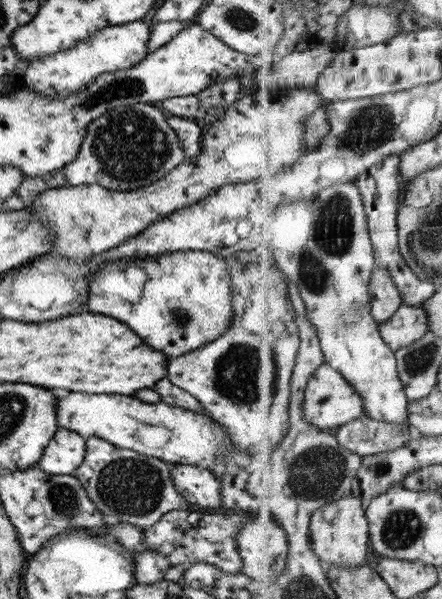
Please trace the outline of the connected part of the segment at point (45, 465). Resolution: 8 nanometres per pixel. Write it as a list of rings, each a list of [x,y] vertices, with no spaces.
[[[58,429],[44,447],[36,467],[48,474],[70,475],[81,463],[85,451],[85,439],[76,433]]]

